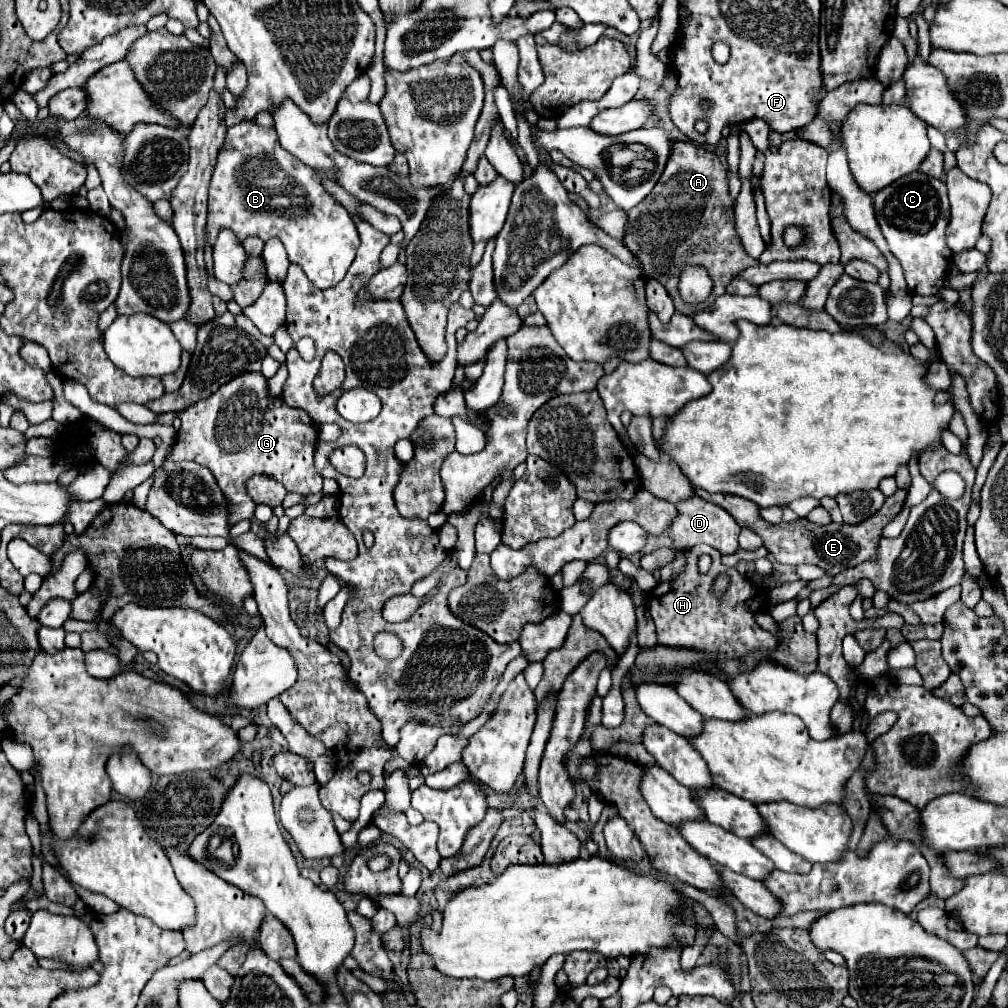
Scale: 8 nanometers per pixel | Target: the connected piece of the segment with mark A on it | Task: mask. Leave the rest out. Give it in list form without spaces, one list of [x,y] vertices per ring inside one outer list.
[[[674,142],[662,178],[638,206],[626,212],[626,216],[628,224],[622,242],[638,260],[644,276],[658,280],[666,288],[680,314],[696,314],[694,308],[680,300],[676,290],[678,276],[686,264],[704,264],[714,280],[708,304],[722,294],[734,274],[758,266],[758,260],[744,252],[734,226],[734,198],[728,190],[728,172],[724,164],[720,164],[720,158],[714,152],[692,142]]]

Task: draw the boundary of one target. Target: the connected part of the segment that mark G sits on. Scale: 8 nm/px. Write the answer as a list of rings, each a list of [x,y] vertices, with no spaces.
[[[260,372],[240,374],[238,378],[220,386],[220,390],[208,396],[206,400],[200,400],[190,408],[182,410],[178,418],[182,420],[182,428],[180,434],[176,436],[176,442],[168,458],[176,462],[192,460],[196,464],[206,466],[214,474],[222,494],[226,494],[226,502],[230,502],[230,520],[232,520],[230,526],[234,526],[240,520],[250,520],[254,516],[256,504],[246,494],[246,480],[252,478],[254,474],[266,474],[270,478],[276,478],[280,484],[286,486],[288,492],[296,492],[302,496],[318,494],[322,490],[322,478],[312,462],[316,450],[316,438],[318,438],[316,424],[304,410],[290,408],[284,402],[280,402],[280,398],[270,398],[266,388],[266,378]]]

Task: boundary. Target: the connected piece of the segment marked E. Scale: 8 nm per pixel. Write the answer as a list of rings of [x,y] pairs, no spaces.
[[[692,486],[694,492],[708,500],[714,502],[718,506],[722,506],[724,510],[728,510],[734,520],[742,526],[748,528],[752,532],[756,532],[758,536],[764,538],[764,544],[768,548],[768,552],[776,558],[776,562],[788,564],[788,566],[798,566],[798,564],[816,564],[822,570],[826,570],[826,574],[834,576],[840,574],[846,568],[854,568],[866,560],[874,560],[878,558],[878,542],[882,538],[882,528],[896,518],[896,514],[902,510],[904,506],[904,498],[906,498],[906,490],[896,490],[896,494],[892,494],[890,498],[886,498],[884,506],[878,510],[878,514],[874,514],[872,518],[868,518],[862,524],[856,526],[848,526],[848,524],[828,524],[828,526],[816,526],[810,520],[798,520],[794,524],[770,524],[766,520],[760,518],[760,508],[754,506],[754,502],[748,502],[746,498],[738,498],[732,494],[710,494],[706,490],[698,490],[696,486]]]

